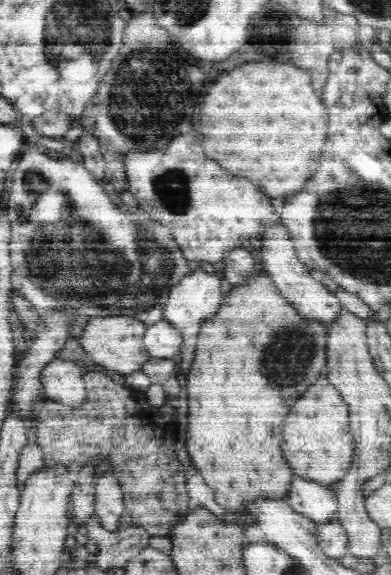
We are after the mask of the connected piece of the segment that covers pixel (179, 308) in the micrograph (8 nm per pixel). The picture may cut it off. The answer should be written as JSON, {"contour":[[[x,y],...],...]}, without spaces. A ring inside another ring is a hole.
{"contour":[[[198,268],[189,274],[186,274],[174,288],[170,291],[168,302],[165,305],[165,321],[175,326],[183,338],[181,345],[181,358],[177,372],[185,375],[189,374],[192,366],[192,359],[197,348],[197,338],[200,335],[200,327],[206,323],[206,320],[212,319],[217,315],[222,305],[223,295],[220,287],[221,275],[210,274]]]}

